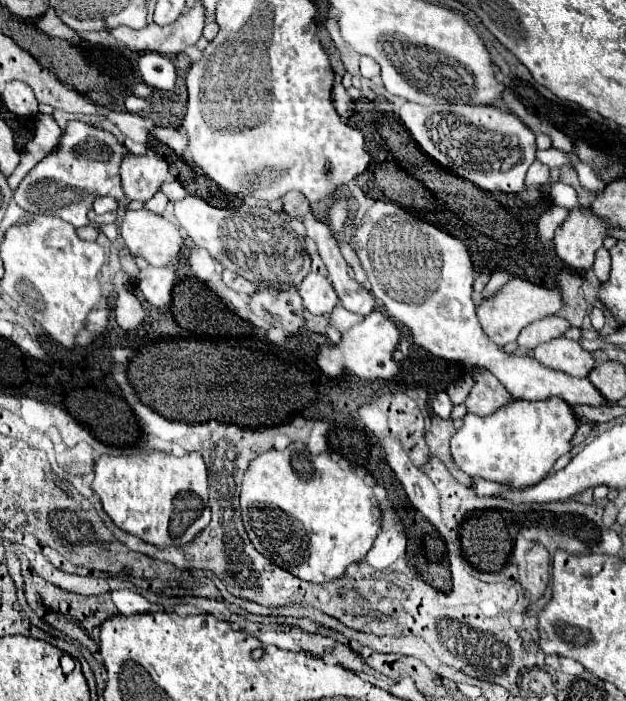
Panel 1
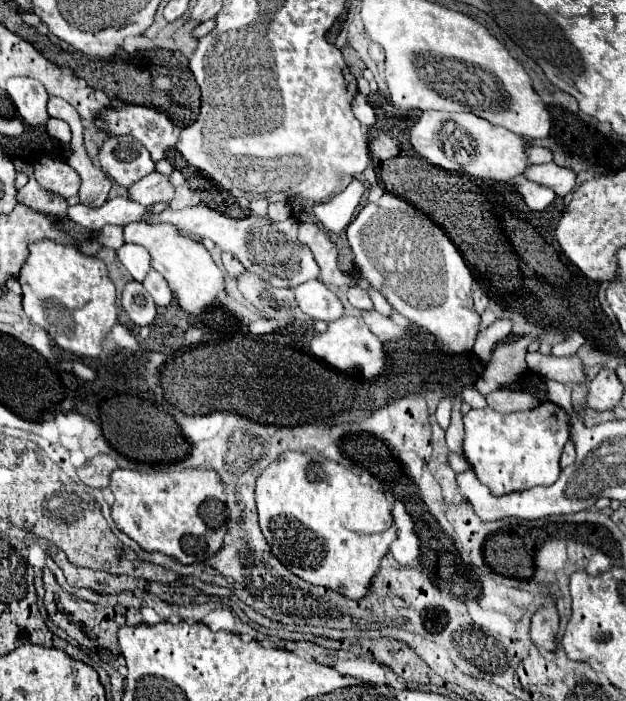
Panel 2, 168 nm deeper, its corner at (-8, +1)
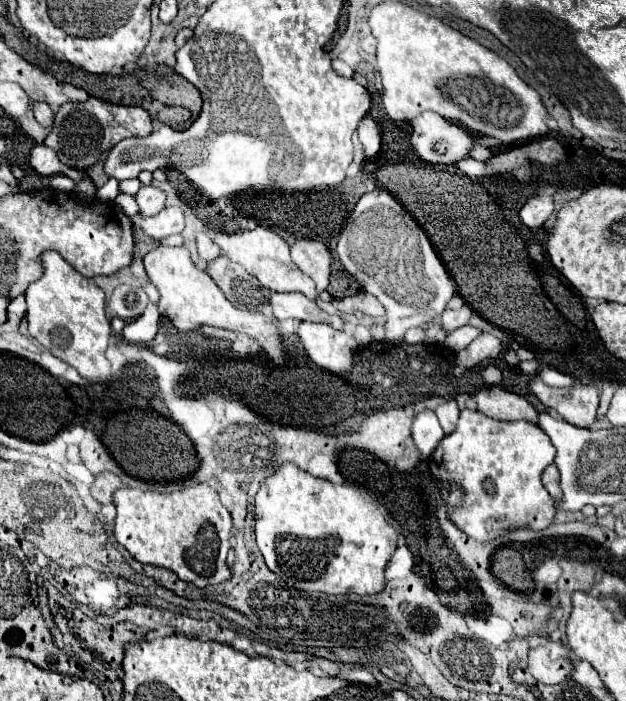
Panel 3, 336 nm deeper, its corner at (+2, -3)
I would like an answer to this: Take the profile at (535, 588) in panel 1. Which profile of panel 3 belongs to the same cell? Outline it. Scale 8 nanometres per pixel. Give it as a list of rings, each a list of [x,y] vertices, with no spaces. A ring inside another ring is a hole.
[[[548,641],[544,647],[530,649],[530,673],[544,685],[558,685],[572,679],[572,653],[562,645]]]

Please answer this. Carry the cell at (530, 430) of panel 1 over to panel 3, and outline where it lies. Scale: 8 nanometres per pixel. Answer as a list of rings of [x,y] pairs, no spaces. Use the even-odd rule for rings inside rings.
[[[464,409],[460,413],[456,429],[446,435],[430,457],[430,475],[448,485],[458,485],[464,491],[460,507],[448,509],[448,519],[476,541],[488,543],[514,529],[526,527],[532,531],[546,529],[554,519],[554,501],[544,489],[540,475],[554,461],[554,445],[548,435],[534,423],[528,421],[498,421],[482,415],[480,411]]]

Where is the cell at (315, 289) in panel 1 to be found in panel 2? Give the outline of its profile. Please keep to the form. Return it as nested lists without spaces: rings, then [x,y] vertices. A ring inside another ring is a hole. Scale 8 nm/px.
[[[310,279],[302,283],[294,289],[294,293],[298,307],[314,319],[334,321],[342,315],[342,301],[320,279]]]

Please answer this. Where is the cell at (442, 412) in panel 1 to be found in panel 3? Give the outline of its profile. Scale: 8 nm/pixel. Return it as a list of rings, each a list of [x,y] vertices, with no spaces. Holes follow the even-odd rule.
[[[422,411],[414,417],[412,423],[412,439],[414,445],[420,449],[420,453],[428,459],[432,455],[432,451],[436,449],[436,445],[440,443],[440,439],[444,437],[444,431],[436,419],[434,411]]]

